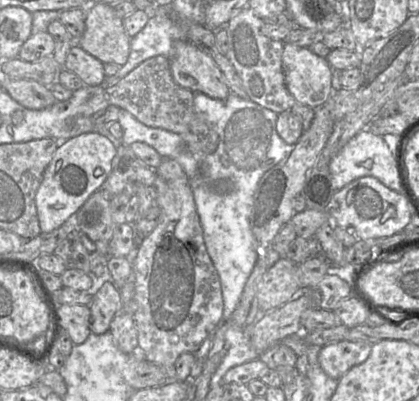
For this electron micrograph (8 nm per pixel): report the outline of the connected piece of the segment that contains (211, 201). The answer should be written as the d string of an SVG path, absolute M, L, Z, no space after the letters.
M194 93L193 104L196 113L218 134L218 147L211 154L189 150L178 133L146 126L127 110L120 110L117 122L123 129L122 145L144 142L163 158L176 160L187 175L205 247L220 278L224 322L236 309L258 261L258 242L250 227L253 196L258 182L270 168L291 154L294 145L287 144L279 136L276 130L278 114L250 99L242 99L234 93L230 93L225 100Z

